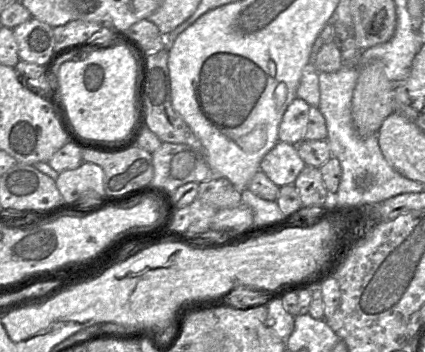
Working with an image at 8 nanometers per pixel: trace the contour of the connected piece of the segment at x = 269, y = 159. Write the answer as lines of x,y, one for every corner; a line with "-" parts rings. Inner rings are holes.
279,141
260,162
260,170
278,187
293,185
305,166
297,145

